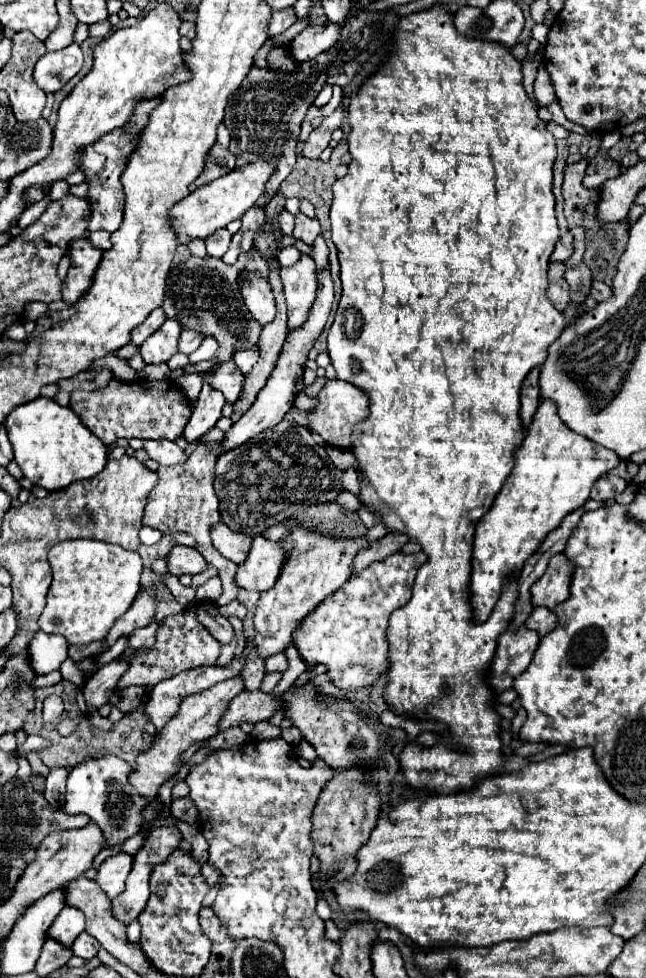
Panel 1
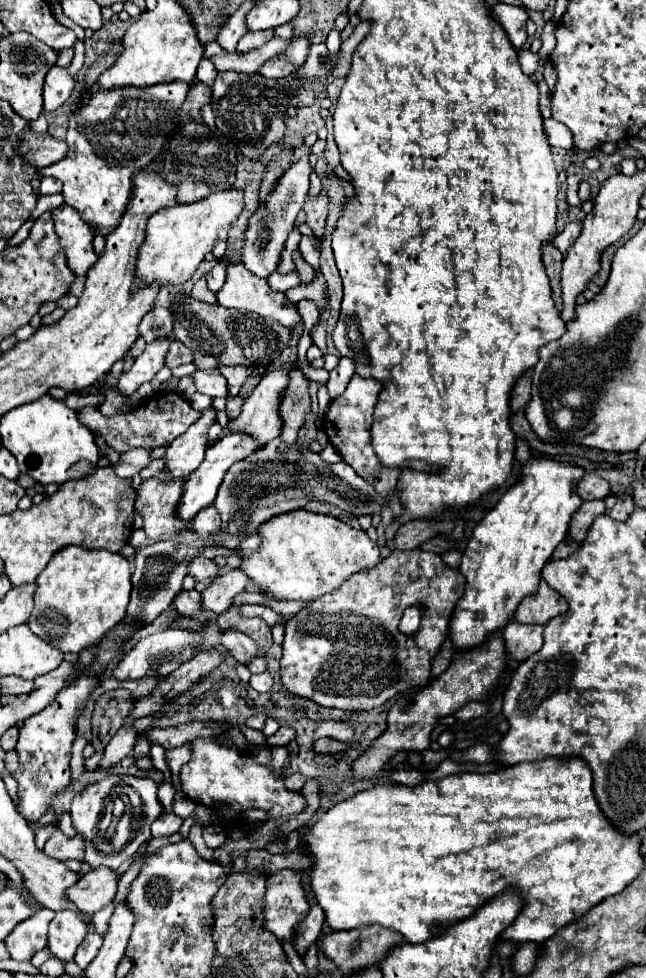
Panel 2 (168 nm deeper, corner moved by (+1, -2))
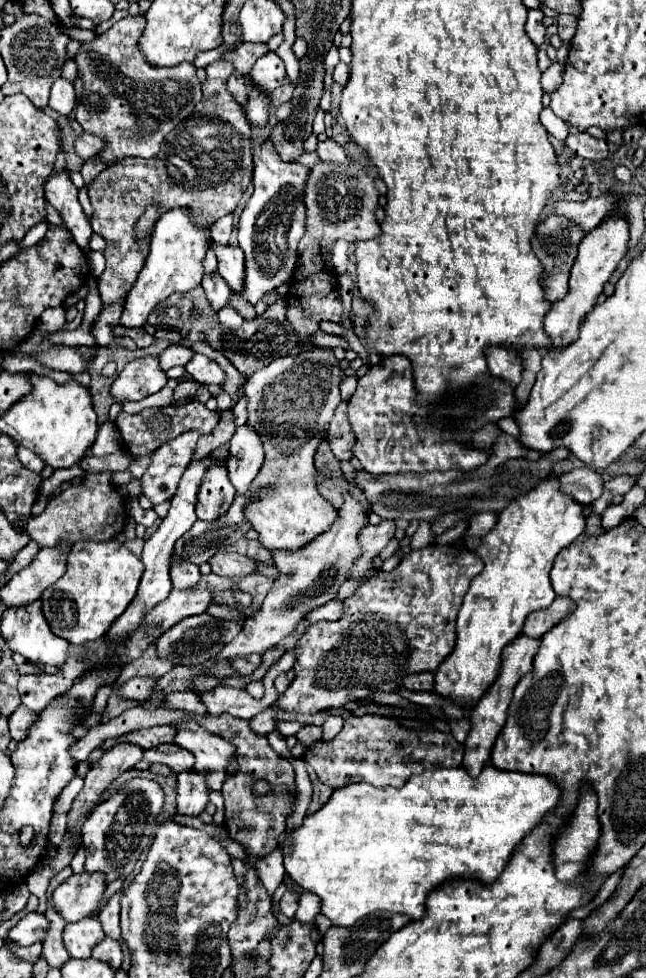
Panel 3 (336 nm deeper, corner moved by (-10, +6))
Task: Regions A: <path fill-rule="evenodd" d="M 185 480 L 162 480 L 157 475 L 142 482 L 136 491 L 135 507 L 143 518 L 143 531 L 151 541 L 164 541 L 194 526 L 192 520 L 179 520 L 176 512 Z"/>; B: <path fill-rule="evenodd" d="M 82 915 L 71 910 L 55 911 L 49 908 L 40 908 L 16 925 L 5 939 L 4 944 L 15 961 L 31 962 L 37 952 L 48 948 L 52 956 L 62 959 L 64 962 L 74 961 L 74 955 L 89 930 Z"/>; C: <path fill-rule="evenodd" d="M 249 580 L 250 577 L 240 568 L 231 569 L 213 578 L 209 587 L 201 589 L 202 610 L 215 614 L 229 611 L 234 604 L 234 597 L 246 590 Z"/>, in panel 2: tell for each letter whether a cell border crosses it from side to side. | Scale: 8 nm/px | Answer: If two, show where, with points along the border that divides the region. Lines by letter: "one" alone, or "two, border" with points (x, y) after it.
A: one
B: two, border (55, 912), (47, 927), (48, 947)
C: one

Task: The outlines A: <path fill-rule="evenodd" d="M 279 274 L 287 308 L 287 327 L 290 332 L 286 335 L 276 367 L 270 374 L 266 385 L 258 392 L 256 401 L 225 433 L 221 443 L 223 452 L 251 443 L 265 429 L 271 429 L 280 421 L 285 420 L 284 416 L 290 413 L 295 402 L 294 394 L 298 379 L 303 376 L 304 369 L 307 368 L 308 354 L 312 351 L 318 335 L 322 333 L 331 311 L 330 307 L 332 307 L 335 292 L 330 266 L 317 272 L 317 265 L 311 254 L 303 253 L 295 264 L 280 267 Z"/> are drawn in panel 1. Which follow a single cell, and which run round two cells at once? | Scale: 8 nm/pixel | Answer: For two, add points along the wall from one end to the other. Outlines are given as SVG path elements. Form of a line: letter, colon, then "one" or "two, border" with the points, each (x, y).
A: two, border (317, 272), (315, 297), (307, 312), (306, 319), (298, 327), (290, 331)

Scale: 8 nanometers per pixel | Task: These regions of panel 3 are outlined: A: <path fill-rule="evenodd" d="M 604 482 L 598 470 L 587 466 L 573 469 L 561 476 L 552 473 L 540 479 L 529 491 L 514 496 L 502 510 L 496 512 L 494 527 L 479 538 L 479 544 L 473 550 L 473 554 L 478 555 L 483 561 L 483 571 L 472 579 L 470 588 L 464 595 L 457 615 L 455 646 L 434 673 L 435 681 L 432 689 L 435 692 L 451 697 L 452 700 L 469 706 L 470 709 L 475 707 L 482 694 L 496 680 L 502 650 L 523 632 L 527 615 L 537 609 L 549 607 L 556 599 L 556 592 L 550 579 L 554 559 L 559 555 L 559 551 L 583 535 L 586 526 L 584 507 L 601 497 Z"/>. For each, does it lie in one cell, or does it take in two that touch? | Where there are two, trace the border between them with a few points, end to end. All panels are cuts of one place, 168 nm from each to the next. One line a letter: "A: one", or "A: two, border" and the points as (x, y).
A: two, border (561, 476), (560, 487), (585, 505)

